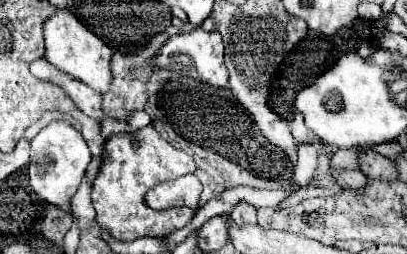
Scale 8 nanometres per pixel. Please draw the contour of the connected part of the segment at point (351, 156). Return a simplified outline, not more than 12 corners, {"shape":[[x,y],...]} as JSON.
{"shape":[[339,149],[331,157],[333,169],[357,169],[357,151]]}

